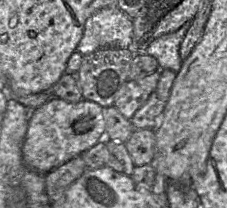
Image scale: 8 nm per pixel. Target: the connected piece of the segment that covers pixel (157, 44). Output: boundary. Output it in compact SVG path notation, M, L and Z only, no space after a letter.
M192 21L186 22L178 30L156 38L147 47L145 53L158 60L159 70L170 69L176 73L179 72L183 63L179 48L191 24Z

